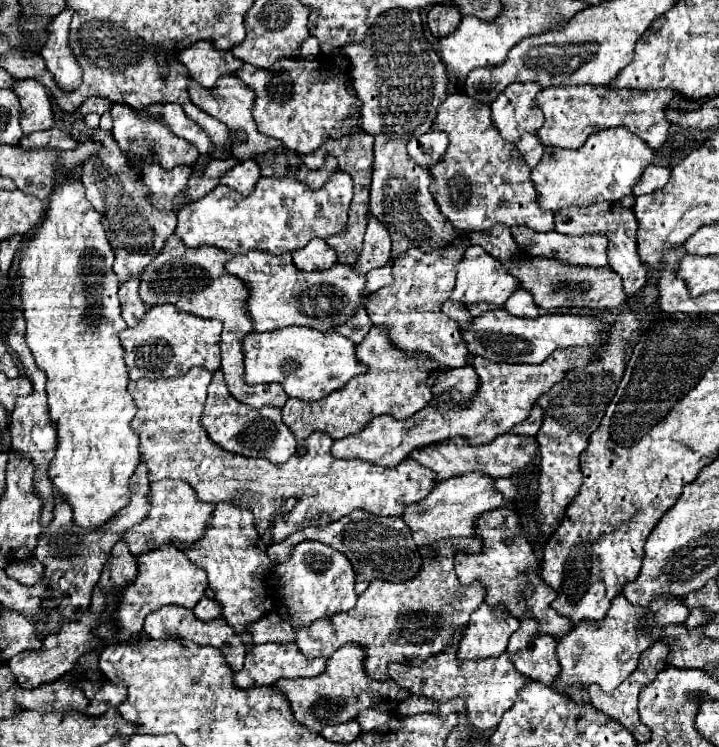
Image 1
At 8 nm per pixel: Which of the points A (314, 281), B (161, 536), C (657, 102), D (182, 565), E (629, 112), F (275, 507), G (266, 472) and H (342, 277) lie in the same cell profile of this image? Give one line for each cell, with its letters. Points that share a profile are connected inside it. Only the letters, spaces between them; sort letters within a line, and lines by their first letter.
A H
B
C E
D
F G

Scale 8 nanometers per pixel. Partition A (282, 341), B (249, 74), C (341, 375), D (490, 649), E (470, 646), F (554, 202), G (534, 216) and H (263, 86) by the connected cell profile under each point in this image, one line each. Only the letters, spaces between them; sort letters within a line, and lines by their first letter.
A C
B H
D E
F
G

